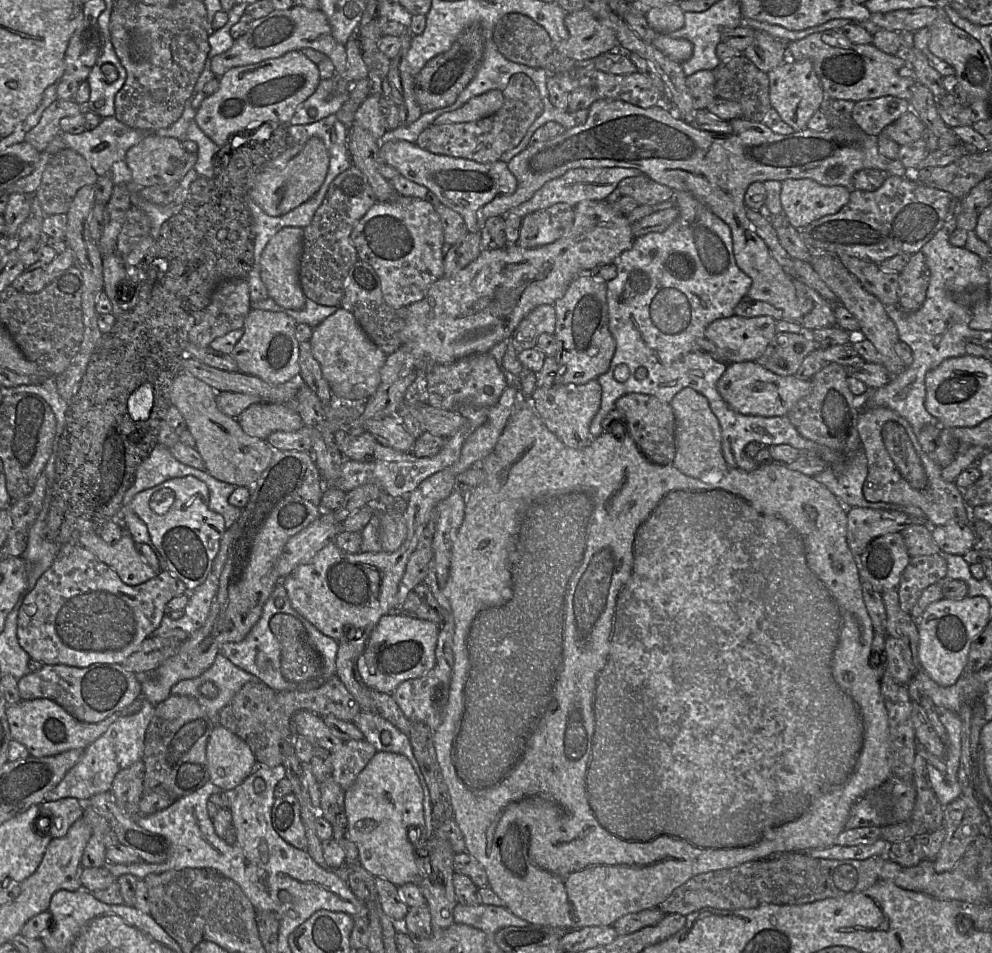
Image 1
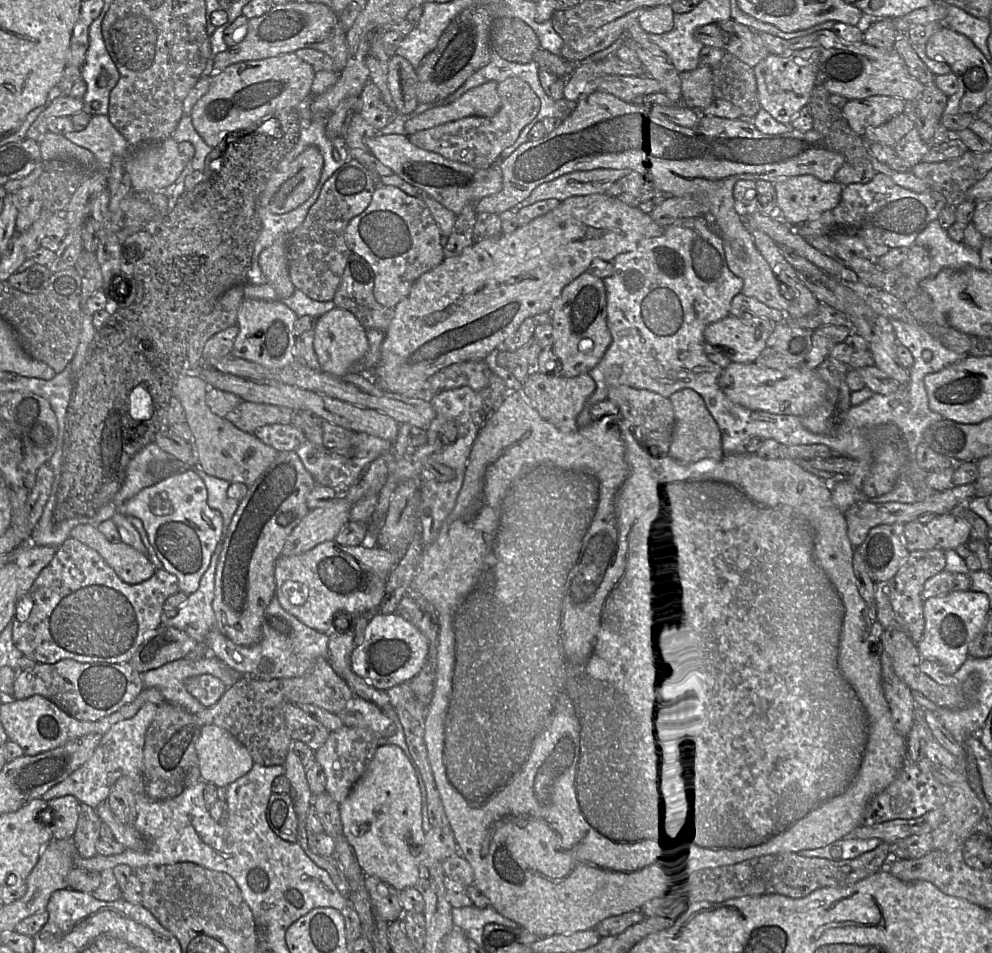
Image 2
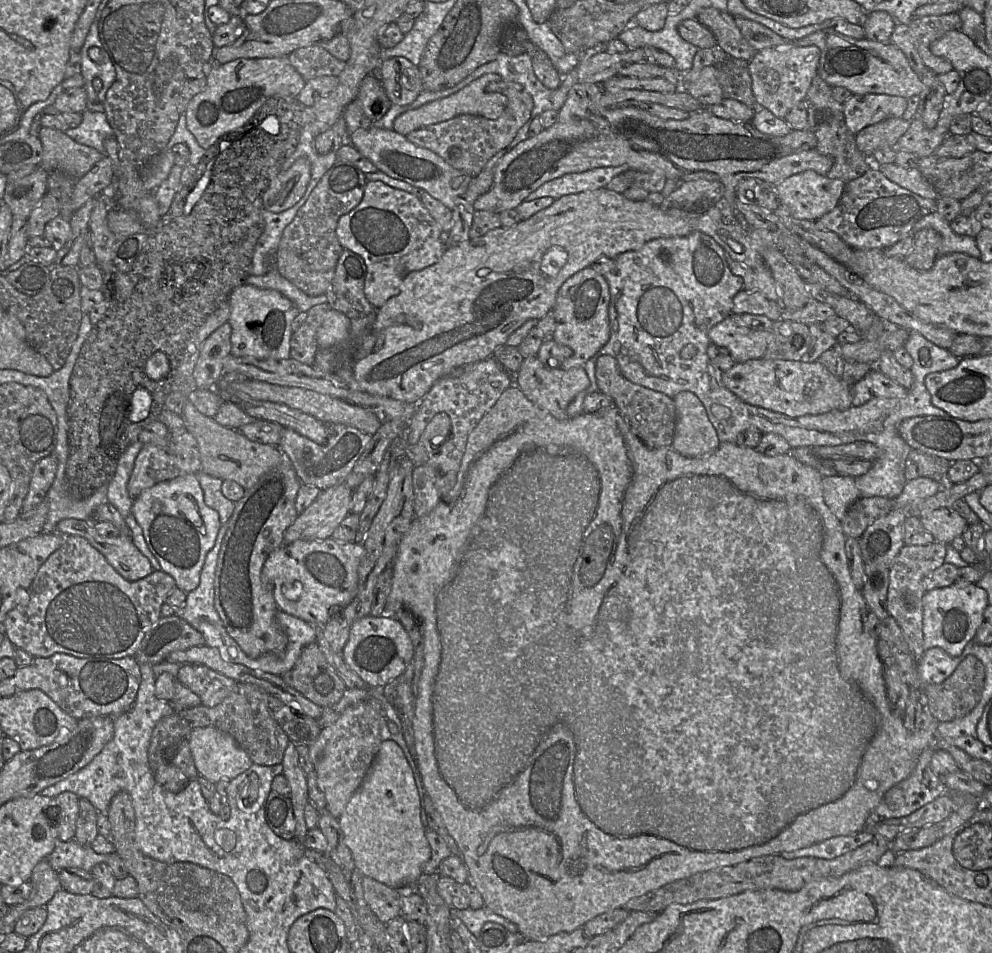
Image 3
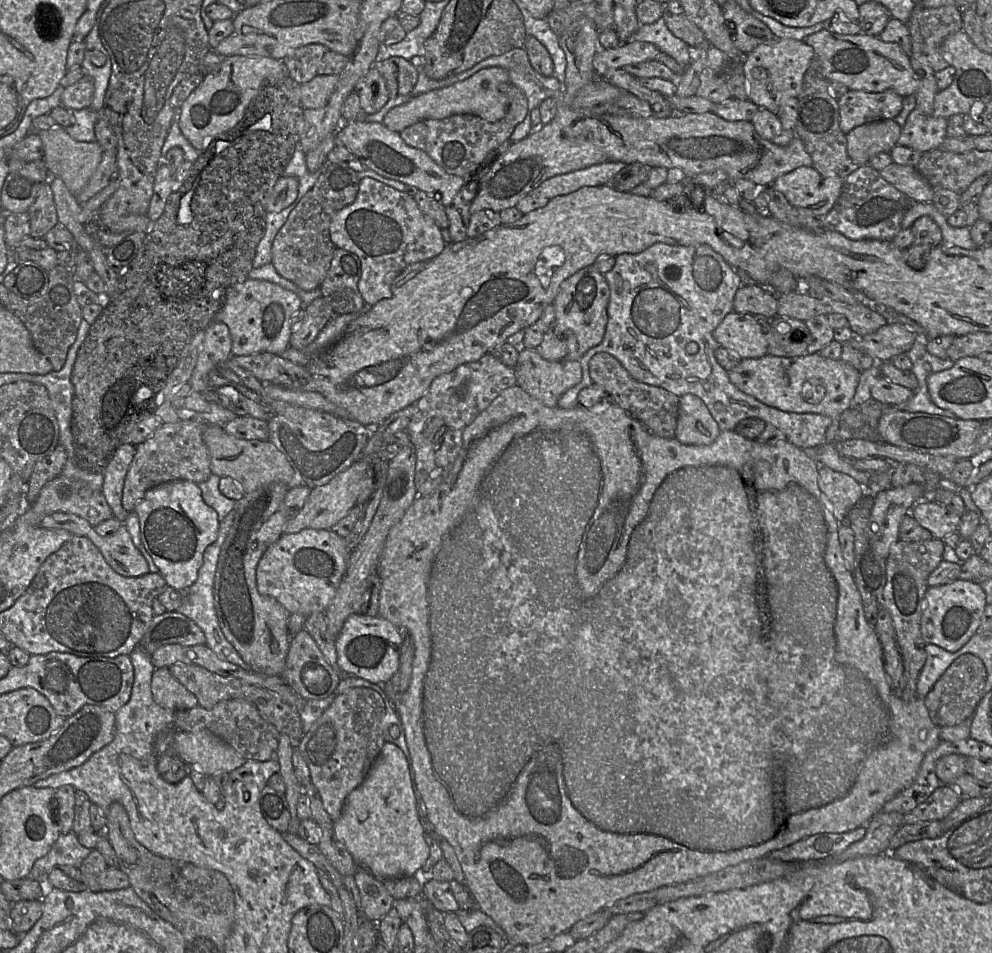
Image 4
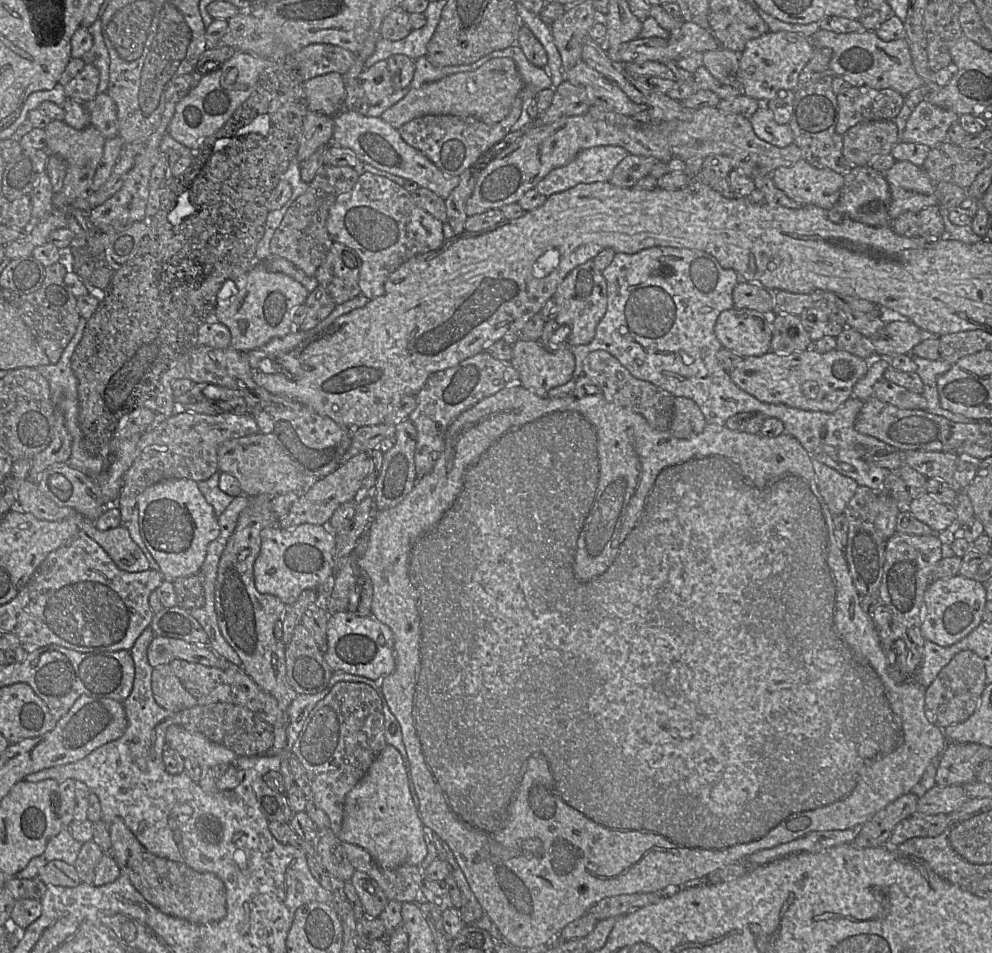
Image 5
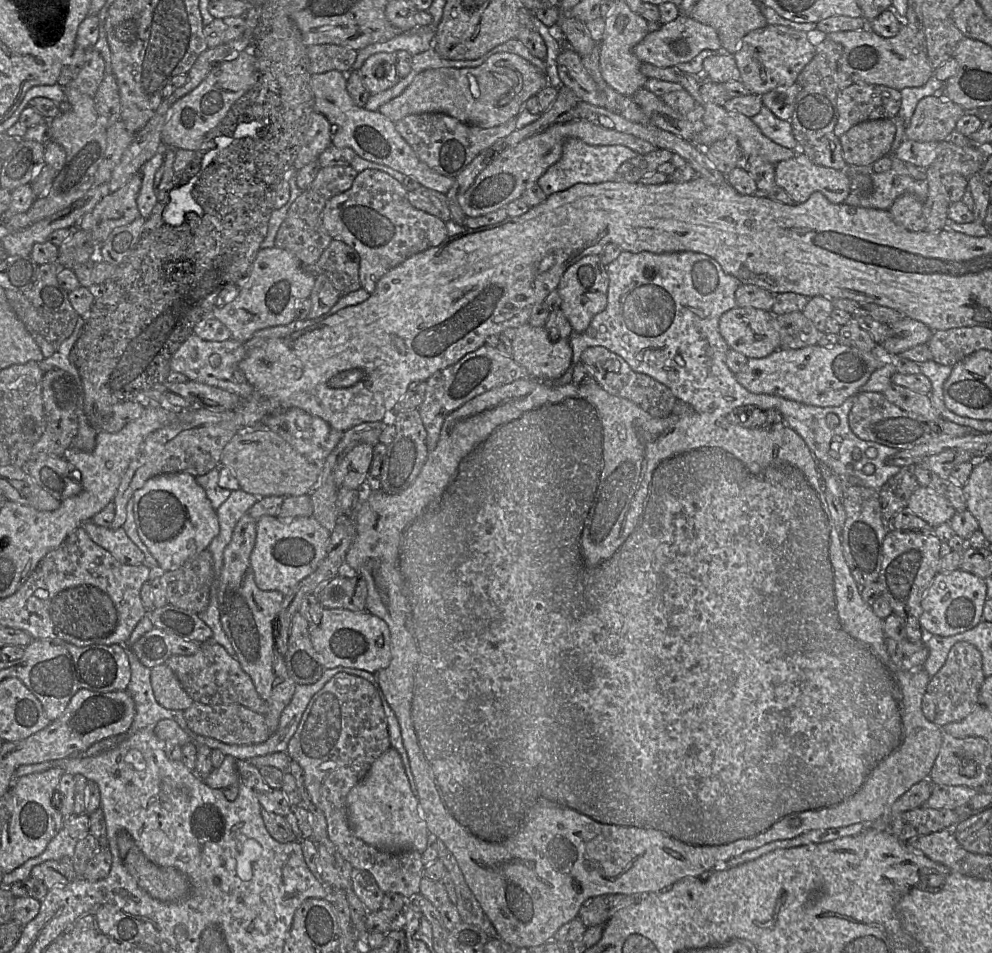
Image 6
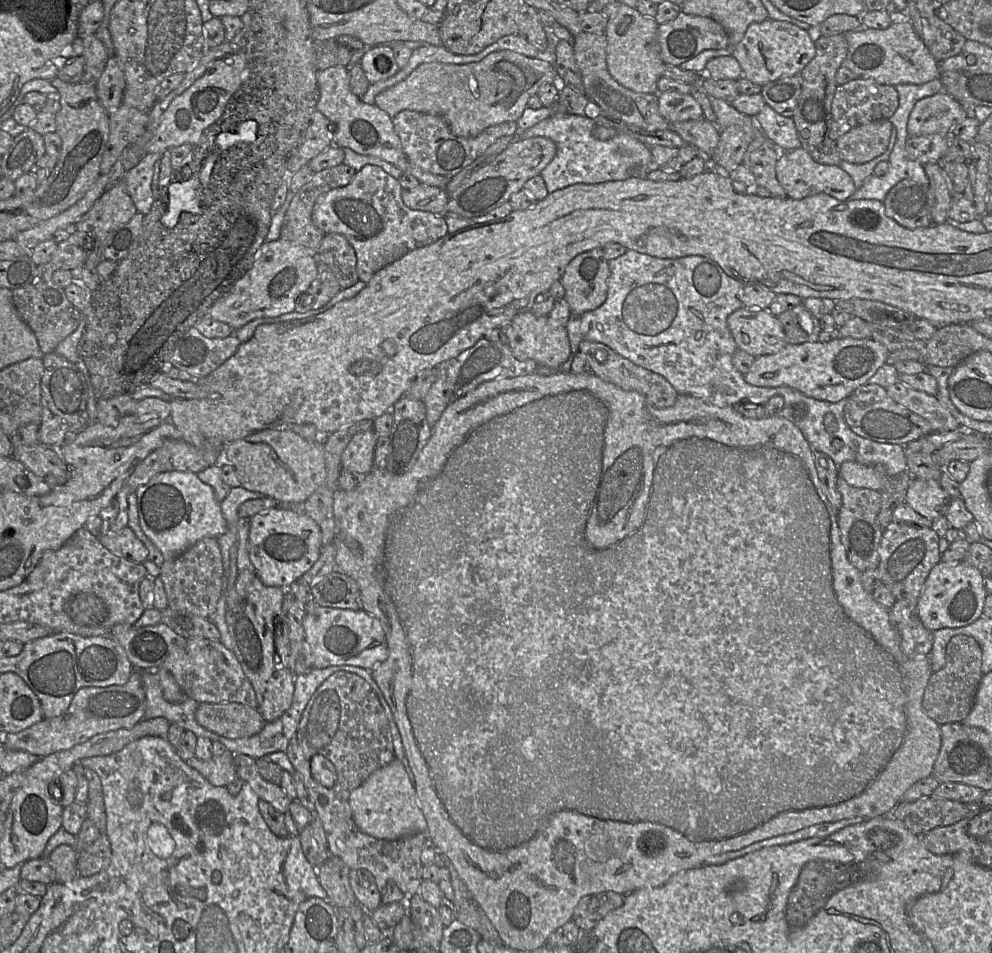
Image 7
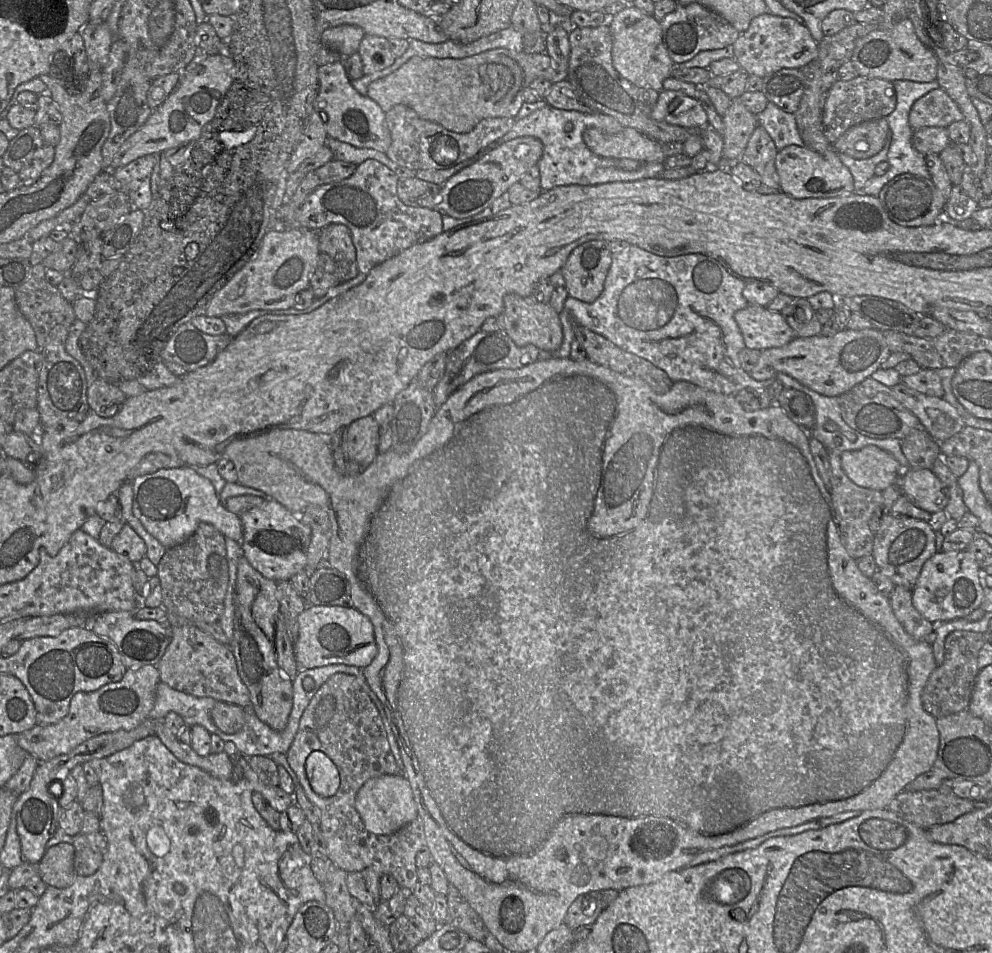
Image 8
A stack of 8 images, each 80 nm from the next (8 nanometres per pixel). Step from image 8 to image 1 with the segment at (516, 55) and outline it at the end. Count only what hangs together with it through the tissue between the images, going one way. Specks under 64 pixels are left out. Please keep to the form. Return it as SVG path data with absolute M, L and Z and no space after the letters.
M498 89L489 90L469 99L460 108L445 112L434 120L434 125L473 122L491 116L503 105L504 97Z

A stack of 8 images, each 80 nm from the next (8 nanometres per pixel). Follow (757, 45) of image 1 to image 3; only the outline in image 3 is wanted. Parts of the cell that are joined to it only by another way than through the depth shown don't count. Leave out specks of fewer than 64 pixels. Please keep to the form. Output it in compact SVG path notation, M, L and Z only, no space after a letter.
M713 7L703 8L696 19L714 34L716 46L730 57L750 62L756 54L757 50L743 37L735 24L734 17L727 11Z

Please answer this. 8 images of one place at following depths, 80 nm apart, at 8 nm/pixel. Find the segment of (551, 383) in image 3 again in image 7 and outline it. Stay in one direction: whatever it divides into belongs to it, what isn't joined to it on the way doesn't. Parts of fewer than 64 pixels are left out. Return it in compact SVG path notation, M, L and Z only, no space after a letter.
M530 310L517 314L509 324L508 345L518 360L533 360L540 366L559 369L571 353L566 327L554 327L547 317L537 317Z

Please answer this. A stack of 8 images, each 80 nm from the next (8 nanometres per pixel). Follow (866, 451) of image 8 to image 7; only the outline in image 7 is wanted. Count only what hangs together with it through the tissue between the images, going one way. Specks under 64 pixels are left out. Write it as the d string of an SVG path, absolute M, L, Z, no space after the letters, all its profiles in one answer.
M854 461L841 464L839 476L853 487L876 491L881 491L889 479L882 465L863 465Z

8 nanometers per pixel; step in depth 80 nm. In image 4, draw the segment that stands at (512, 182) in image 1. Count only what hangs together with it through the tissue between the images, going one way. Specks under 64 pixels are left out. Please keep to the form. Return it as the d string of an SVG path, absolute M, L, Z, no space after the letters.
M345 121L335 136L367 168L380 175L414 186L435 197L445 207L449 205L465 182L465 178L445 172L424 151L407 145L400 134L384 124L369 121Z

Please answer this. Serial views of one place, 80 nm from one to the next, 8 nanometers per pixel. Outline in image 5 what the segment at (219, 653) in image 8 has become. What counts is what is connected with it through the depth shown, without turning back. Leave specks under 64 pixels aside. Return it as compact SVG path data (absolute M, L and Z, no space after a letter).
M175 659L169 665L185 689L195 697L201 706L217 703L236 704L249 709L270 725L275 724L287 713L279 708L277 700L272 695L262 690L241 667L235 664L228 664L226 669L219 669Z

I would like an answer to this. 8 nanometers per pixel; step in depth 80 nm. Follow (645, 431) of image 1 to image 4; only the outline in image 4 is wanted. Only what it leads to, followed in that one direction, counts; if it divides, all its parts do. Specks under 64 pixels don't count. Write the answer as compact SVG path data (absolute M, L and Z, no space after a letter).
M599 352L591 358L589 374L595 385L601 387L616 405L639 421L650 433L661 438L675 436L679 397L660 387L635 380L615 357L606 352Z

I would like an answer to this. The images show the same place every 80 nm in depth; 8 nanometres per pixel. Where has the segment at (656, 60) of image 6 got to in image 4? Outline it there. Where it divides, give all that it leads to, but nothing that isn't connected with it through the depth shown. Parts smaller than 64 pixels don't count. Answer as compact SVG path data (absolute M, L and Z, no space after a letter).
M627 41L616 48L598 48L593 57L593 69L602 77L608 69L620 69L630 64L653 61L660 50L648 42Z

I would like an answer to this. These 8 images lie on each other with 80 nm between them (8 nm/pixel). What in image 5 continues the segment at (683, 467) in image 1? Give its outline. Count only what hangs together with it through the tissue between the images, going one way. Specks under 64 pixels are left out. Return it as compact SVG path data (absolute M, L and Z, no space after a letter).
M676 397L670 432L677 438L687 439L701 433L707 422L697 404L686 397Z

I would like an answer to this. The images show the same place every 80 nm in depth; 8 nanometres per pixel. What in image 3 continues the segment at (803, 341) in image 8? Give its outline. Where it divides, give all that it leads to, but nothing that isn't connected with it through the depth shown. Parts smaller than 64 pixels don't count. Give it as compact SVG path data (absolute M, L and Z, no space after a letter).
M763 357L752 359L743 363L736 363L732 368L724 371L722 373L722 382L728 390L742 401L791 417L808 414L819 415L831 411L844 411L852 406L852 386L843 381L842 378L832 375L818 360L806 363L801 360L770 360Z

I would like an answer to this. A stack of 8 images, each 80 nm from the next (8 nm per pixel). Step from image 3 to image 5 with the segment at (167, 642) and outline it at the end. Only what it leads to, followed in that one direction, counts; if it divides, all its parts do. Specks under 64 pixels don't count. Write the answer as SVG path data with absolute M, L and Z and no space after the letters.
M179 606L164 608L151 621L154 636L181 639L188 643L208 646L208 635L191 613Z

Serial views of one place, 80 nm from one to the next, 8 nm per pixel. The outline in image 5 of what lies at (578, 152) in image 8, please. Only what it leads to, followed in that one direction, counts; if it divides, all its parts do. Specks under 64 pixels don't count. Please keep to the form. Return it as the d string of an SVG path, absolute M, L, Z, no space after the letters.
M595 146L580 151L568 164L553 169L536 186L546 197L580 183L607 182L616 166L629 155L620 146Z

